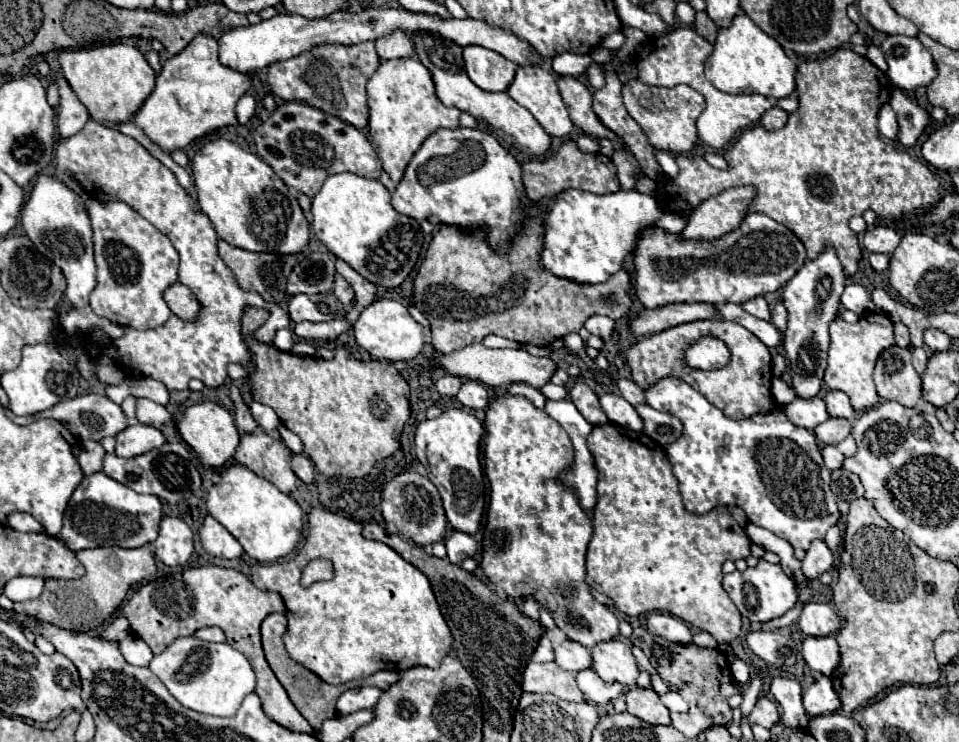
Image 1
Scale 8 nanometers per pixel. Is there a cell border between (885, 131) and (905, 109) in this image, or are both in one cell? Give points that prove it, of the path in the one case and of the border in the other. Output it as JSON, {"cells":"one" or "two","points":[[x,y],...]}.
{"cells":"two","points":[[889,103],[892,106],[892,109],[894,109],[894,111],[896,112],[896,115],[898,116],[899,133],[896,143]]}

